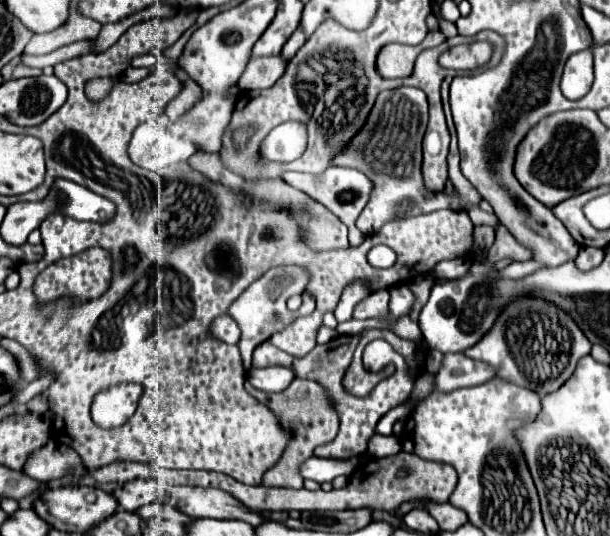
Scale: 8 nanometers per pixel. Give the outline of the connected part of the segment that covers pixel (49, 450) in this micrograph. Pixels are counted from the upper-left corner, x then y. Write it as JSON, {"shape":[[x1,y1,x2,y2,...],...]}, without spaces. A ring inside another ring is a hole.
{"shape":[[51,440,43,448,33,450,27,456,23,472,39,482,49,482,55,478,69,476,77,468,83,468,79,454,73,448,61,446,59,442]]}

